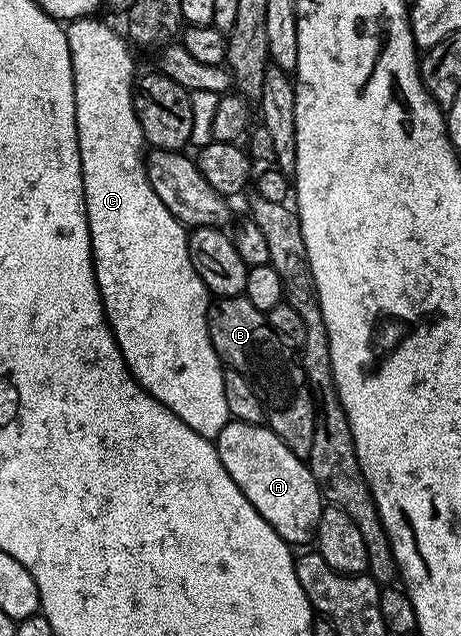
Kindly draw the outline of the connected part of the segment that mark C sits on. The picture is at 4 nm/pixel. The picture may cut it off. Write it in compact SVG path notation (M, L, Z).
M86 17L84 19L74 19L68 24L65 32L69 42L69 52L71 53L71 65L73 66L73 84L75 85L75 121L77 122L77 144L79 145L79 157L81 158L81 176L83 177L83 189L85 190L85 216L89 226L89 236L93 246L93 272L97 278L97 288L101 294L101 304L105 307L105 319L109 322L109 328L113 331L115 341L123 353L123 361L129 372L133 375L133 380L141 386L148 395L155 397L175 417L179 417L195 433L203 437L216 440L217 435L227 424L230 423L229 410L227 409L227 397L223 394L223 377L225 371L221 358L215 353L215 349L209 340L209 309L211 306L211 292L205 283L195 273L195 265L191 265L191 253L189 252L189 236L187 229L175 216L159 201L159 196L155 194L155 189L151 189L146 160L143 156L147 151L147 144L143 137L143 129L139 125L139 117L133 108L133 59L129 56L130 44L124 38L120 39L111 28L105 23L100 23L97 17Z

